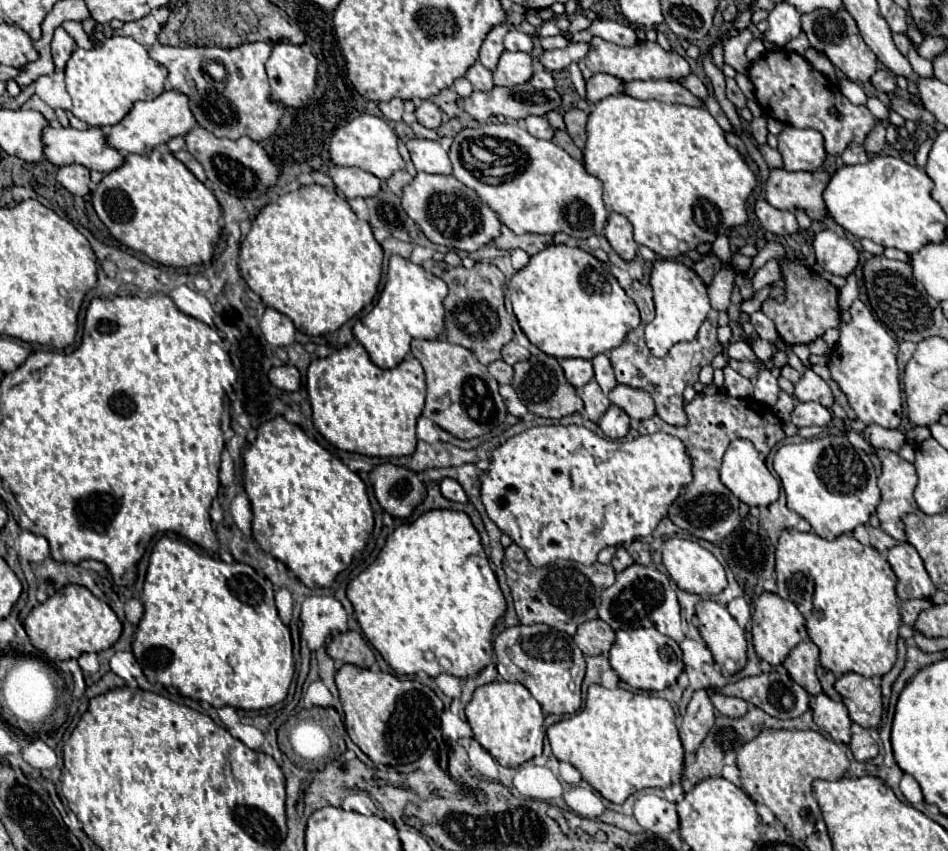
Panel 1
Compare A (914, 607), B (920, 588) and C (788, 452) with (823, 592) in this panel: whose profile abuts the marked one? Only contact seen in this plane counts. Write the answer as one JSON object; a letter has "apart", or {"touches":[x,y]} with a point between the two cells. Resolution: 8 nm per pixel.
{"A":{"touches":[900,613]},"B":{"touches":[896,578]},"C":{"touches":[830,539]}}

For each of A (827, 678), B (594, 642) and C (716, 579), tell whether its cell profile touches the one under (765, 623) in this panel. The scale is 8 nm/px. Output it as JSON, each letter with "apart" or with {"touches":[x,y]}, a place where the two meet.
{"A":"apart","B":"apart","C":"apart"}

